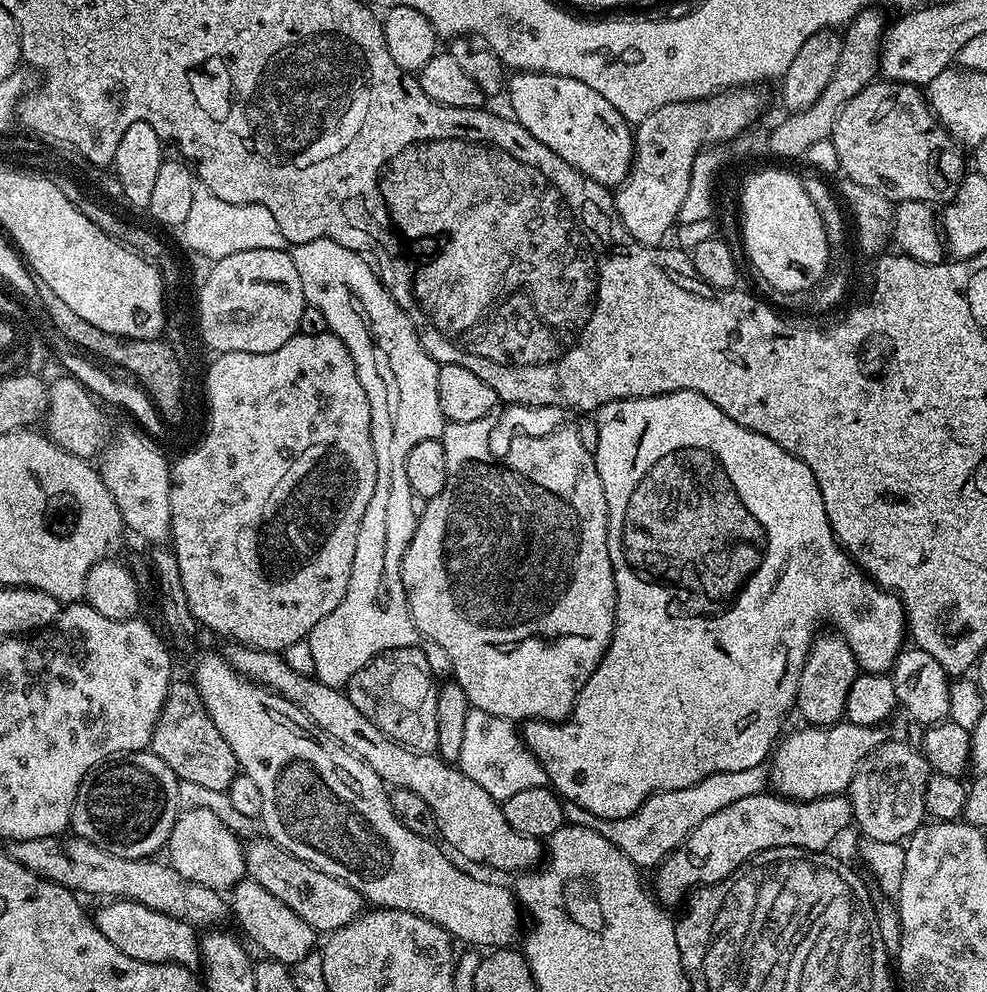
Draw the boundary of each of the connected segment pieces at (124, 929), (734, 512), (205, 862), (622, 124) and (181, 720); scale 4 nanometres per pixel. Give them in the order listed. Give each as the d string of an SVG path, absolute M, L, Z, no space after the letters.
M116 898L105 904L108 904L105 908L94 912L95 924L114 946L118 946L118 950L122 950L122 954L130 954L130 958L138 958L138 962L147 964L180 964L190 969L201 963L200 936L185 920L170 918L133 900Z
M668 392L665 396L647 396L641 400L611 400L603 408L599 409L599 416L600 425L596 428L594 455L598 478L602 478L602 490L606 494L606 506L608 507L608 553L610 554L610 562L614 570L614 586L616 587L616 625L612 631L610 646L606 650L602 662L594 670L594 674L590 674L586 686L582 686L582 690L576 699L576 704L572 707L571 717L563 722L529 720L523 725L522 739L525 746L534 754L536 761L546 770L548 784L567 803L582 806L582 810L590 810L590 814L594 814L597 820L617 820L618 818L626 818L630 814L634 814L634 810L638 810L638 806L645 804L655 792L682 790L686 786L694 786L694 782L702 782L702 778L710 778L710 774L737 772L738 770L750 770L751 768L761 767L765 763L763 760L766 759L765 761L767 761L769 759L770 749L781 739L782 731L780 732L780 727L783 726L784 719L788 716L788 711L790 713L793 711L796 702L796 691L798 690L798 678L802 674L802 666L806 662L808 652L812 648L812 642L821 631L820 623L823 620L829 620L836 627L833 629L843 636L844 641L854 650L856 665L859 666L861 672L882 672L888 674L891 673L896 659L906 644L906 613L904 602L900 599L899 595L889 592L887 588L881 588L864 569L859 568L852 561L851 556L837 542L830 522L826 518L826 506L822 502L822 490L818 490L818 482L814 478L810 466L806 466L806 462L794 458L794 454L782 450L782 446L778 446L778 442L774 442L770 438L766 438L738 422L734 422L734 418L730 418L722 410L718 410L718 406L714 406L714 402L710 402L710 398L706 398L697 392Z
M185 808L170 830L166 845L167 863L174 871L182 874L195 884L201 884L221 894L227 893L239 880L245 879L244 844L241 837L235 836L230 829L214 814L205 808Z
M516 72L515 75L507 81L506 97L512 103L511 115L516 123L521 124L527 132L534 134L534 138L538 138L538 142L542 142L542 146L550 146L550 150L554 150L554 154L558 154L558 158L562 158L562 162L566 162L570 166L574 166L574 170L578 170L586 178L590 178L594 182L603 184L605 188L612 190L623 184L628 176L628 171L632 168L632 154L634 151L634 132L630 127L629 121L622 118L622 114L618 114L618 110L614 110L614 106L610 106L610 102L606 102L606 98L602 98L602 94L598 94L598 90L590 90L590 86L586 86L586 82L578 82L578 78L566 78L565 76L555 76L554 74L542 74L541 72Z
M180 678L173 679L168 687L162 714L158 714L158 722L154 726L150 751L174 770L177 780L206 786L206 790L227 792L230 782L234 782L238 775L234 750L230 750L226 738L218 734L218 726L214 726L195 683L188 681L187 684Z

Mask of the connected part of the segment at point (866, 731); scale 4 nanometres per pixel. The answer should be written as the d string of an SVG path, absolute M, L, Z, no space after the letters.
M841 722L830 724L827 728L800 727L804 728L789 736L787 733L775 745L774 759L771 761L771 787L789 800L816 800L847 793L854 774L858 774L858 766L886 739L886 733L883 732L885 729L880 726L871 728Z

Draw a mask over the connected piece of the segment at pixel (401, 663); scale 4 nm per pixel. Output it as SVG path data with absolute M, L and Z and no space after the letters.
M395 648L376 656L354 678L350 678L346 691L350 702L392 740L413 748L415 752L436 752L438 742L437 681L428 664L424 648Z

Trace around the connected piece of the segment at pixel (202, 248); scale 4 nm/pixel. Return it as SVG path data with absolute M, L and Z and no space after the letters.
M197 187L194 202L190 205L190 218L182 226L184 240L200 256L205 256L208 262L215 262L226 258L230 254L238 254L242 250L258 250L259 248L284 248L286 241L284 235L278 230L278 222L274 222L274 214L266 210L261 204L231 204L222 202L210 194L206 187Z

